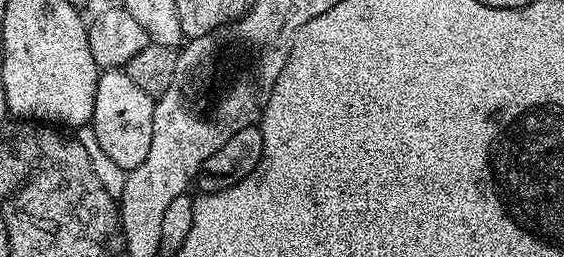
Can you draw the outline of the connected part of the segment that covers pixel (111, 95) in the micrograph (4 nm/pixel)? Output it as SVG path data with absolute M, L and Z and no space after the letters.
M106 69L99 74L92 124L103 156L123 167L123 172L134 171L148 157L148 148L152 145L154 105L152 96L138 88L125 70Z

